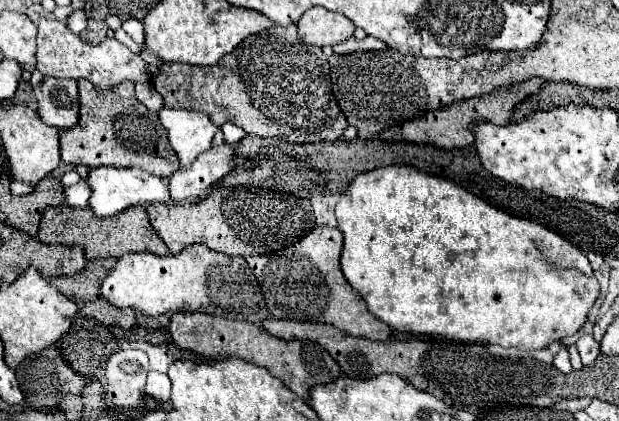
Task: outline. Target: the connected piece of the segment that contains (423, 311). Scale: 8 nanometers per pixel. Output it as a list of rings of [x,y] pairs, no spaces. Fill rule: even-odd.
[[[387,166],[387,168],[377,168],[373,172],[363,172],[355,176],[355,180],[347,186],[347,190],[341,194],[341,200],[335,206],[339,230],[343,232],[343,252],[341,252],[341,270],[349,284],[361,294],[361,298],[367,302],[369,312],[383,320],[389,328],[399,330],[399,332],[415,332],[415,334],[433,334],[433,336],[443,336],[455,342],[485,342],[485,344],[497,344],[503,348],[519,348],[519,350],[541,350],[547,348],[551,342],[563,340],[565,336],[573,336],[587,320],[589,310],[593,308],[597,296],[599,296],[599,282],[595,276],[587,276],[581,272],[581,266],[577,270],[557,266],[553,264],[553,258],[549,252],[555,256],[555,246],[563,246],[565,238],[547,230],[543,224],[535,220],[525,220],[511,216],[503,210],[497,210],[483,202],[481,198],[473,196],[471,192],[463,190],[451,180],[443,180],[437,176],[429,176],[425,172],[419,172],[409,166]]]

